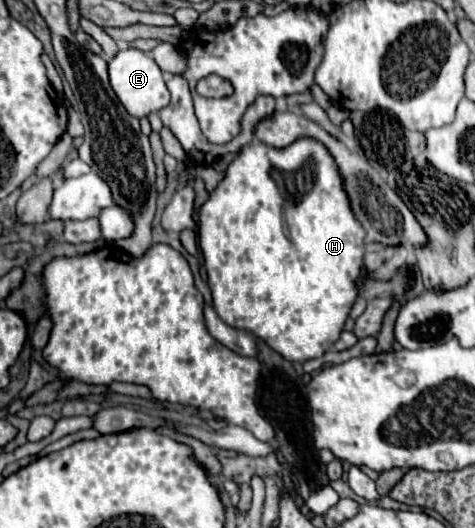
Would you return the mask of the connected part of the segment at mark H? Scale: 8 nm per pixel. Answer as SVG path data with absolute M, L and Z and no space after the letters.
M297 138L293 144L289 144L285 148L271 148L271 146L265 146L263 142L253 140L251 144L247 144L239 150L237 158L227 166L223 180L209 194L207 202L199 208L197 238L199 238L199 248L203 252L203 258L205 258L207 284L211 288L215 312L219 314L219 318L225 324L229 324L231 328L237 328L237 330L251 332L253 336L267 342L275 352L279 352L289 362L305 362L305 360L323 356L339 340L343 324L345 324L345 320L351 312L351 306L359 294L357 282L361 278L363 258L367 252L365 234L367 234L365 228L361 226L361 222L353 214L351 200L349 200L347 190L345 190L345 180L339 172L339 166L323 142L319 142L315 138Z

